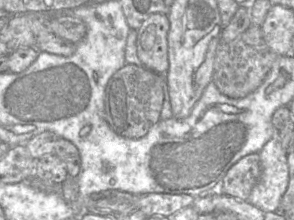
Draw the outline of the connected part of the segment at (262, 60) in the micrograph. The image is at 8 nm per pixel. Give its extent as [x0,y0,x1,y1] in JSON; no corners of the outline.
[212,25,277,98]

